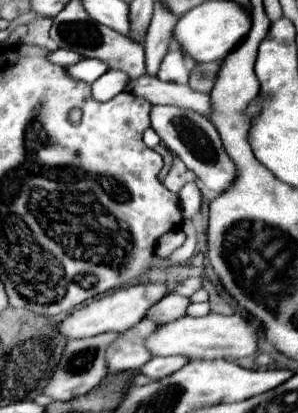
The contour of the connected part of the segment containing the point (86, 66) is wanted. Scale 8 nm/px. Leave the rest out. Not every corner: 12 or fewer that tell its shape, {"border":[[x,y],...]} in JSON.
{"border":[[84,59],[68,73],[78,81],[94,83],[110,67],[100,59]]}

